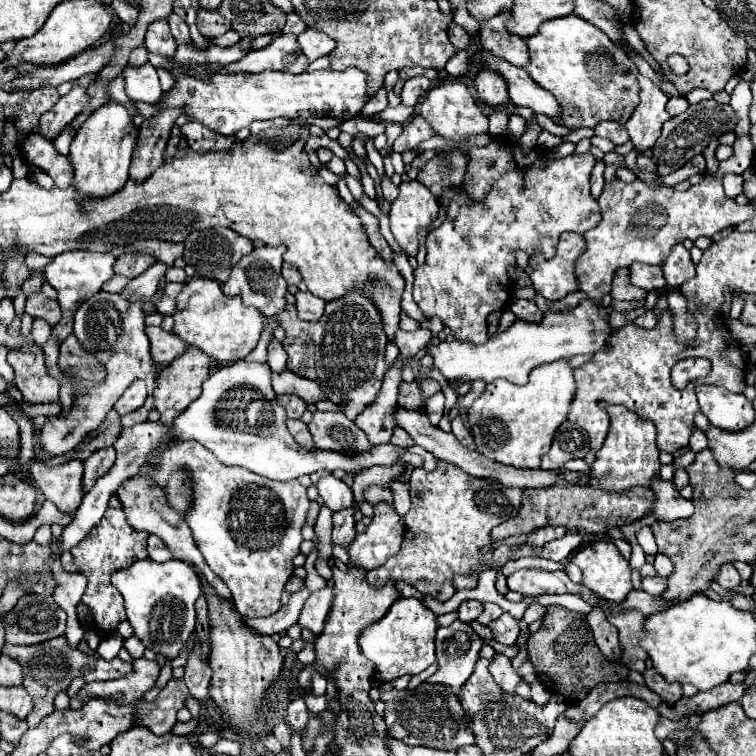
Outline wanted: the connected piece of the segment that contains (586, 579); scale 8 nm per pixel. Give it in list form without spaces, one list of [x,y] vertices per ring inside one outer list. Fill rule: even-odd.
[[[597,541],[571,559],[583,571],[583,585],[607,601],[621,603],[633,589],[629,561],[623,559],[613,541]]]

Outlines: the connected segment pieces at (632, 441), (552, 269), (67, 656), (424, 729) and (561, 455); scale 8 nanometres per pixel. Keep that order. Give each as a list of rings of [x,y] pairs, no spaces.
[[[609,405],[607,413],[611,415],[611,429],[609,429],[609,435],[607,435],[603,447],[597,451],[595,463],[591,465],[589,487],[601,489],[601,491],[607,491],[607,493],[623,493],[623,491],[631,491],[631,487],[651,487],[651,481],[659,475],[659,467],[661,467],[659,449],[657,449],[657,443],[655,443],[655,437],[657,437],[655,425],[647,419],[637,417],[633,411],[625,409],[623,405]]]
[[[563,233],[557,243],[557,253],[553,259],[543,259],[533,255],[529,259],[527,275],[533,287],[547,301],[563,299],[565,295],[579,289],[575,275],[575,261],[585,251],[585,237],[579,233]]]
[[[59,637],[59,657],[45,657],[39,655],[39,647],[29,645],[29,647],[17,647],[17,645],[5,645],[3,653],[15,657],[21,661],[23,665],[23,685],[25,689],[35,697],[35,707],[27,717],[27,725],[33,729],[35,723],[39,723],[45,715],[53,713],[53,699],[61,689],[67,689],[73,677],[83,677],[87,683],[91,681],[113,681],[113,679],[121,679],[123,675],[131,673],[131,663],[121,661],[119,657],[115,657],[113,661],[103,661],[99,655],[83,655],[79,649],[69,649],[65,637]]]
[[[381,683],[381,699],[385,701],[385,723],[393,739],[399,739],[407,745],[425,745],[433,749],[457,751],[463,745],[473,745],[475,735],[469,727],[471,715],[459,703],[459,697],[451,687],[423,683],[413,691],[389,689],[387,683]]]
[[[565,421],[555,433],[549,453],[543,455],[541,469],[561,469],[565,461],[585,457],[587,451],[589,451],[587,433],[579,425]]]

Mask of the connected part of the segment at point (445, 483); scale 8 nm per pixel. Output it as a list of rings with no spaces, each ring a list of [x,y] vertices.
[[[439,461],[439,469],[435,469],[431,473],[423,471],[423,469],[415,469],[411,475],[409,487],[411,487],[413,505],[411,505],[409,513],[405,515],[405,534],[401,551],[395,557],[391,557],[383,567],[377,567],[375,571],[367,571],[365,579],[375,589],[381,589],[389,581],[393,581],[393,583],[405,581],[421,593],[431,593],[437,601],[447,601],[455,593],[455,587],[451,583],[453,575],[455,573],[467,575],[469,571],[473,571],[479,565],[481,557],[483,559],[489,557],[489,555],[481,555],[479,549],[483,545],[489,545],[489,533],[495,525],[507,521],[519,513],[523,491],[503,487],[495,479],[475,479],[473,475],[467,475],[459,467],[455,467],[451,463],[443,463],[443,461]]]

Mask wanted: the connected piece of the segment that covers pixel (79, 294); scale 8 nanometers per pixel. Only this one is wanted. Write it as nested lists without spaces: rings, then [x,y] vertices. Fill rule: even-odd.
[[[67,251],[61,255],[55,255],[51,263],[45,267],[45,277],[51,283],[51,287],[57,291],[57,301],[61,305],[61,321],[53,327],[53,333],[57,335],[59,341],[63,341],[67,335],[73,331],[73,313],[77,311],[77,303],[87,301],[91,295],[99,293],[105,281],[109,281],[115,271],[113,271],[115,257],[111,253],[89,253],[89,251]]]

